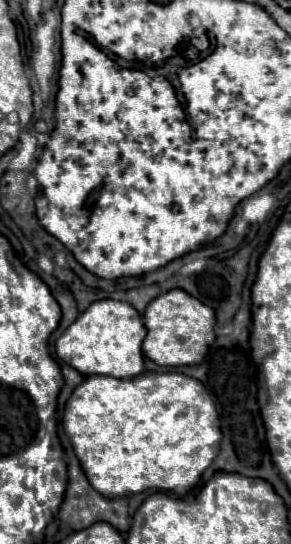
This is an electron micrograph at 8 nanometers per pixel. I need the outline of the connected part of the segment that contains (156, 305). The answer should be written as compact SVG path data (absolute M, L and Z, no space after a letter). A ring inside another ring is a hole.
M176 288L160 294L146 306L144 324L148 336L142 344L144 354L158 366L188 366L200 364L214 340L214 310L204 306L200 300L192 298L188 292ZM212 334L212 336L210 336Z

